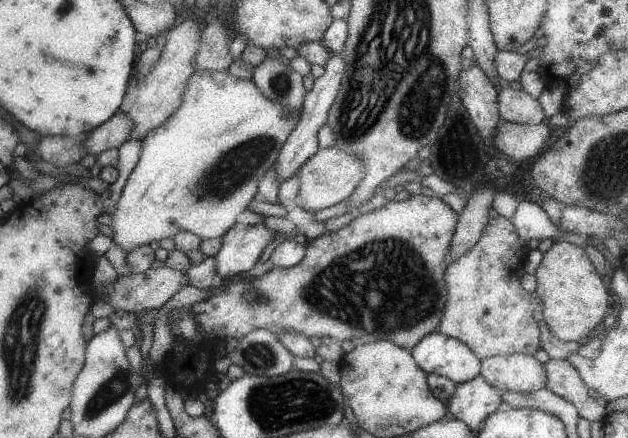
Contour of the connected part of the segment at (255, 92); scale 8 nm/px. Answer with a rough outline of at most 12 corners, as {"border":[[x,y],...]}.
{"border":[[199,70],[112,216],[132,249],[220,239],[300,114]]}

